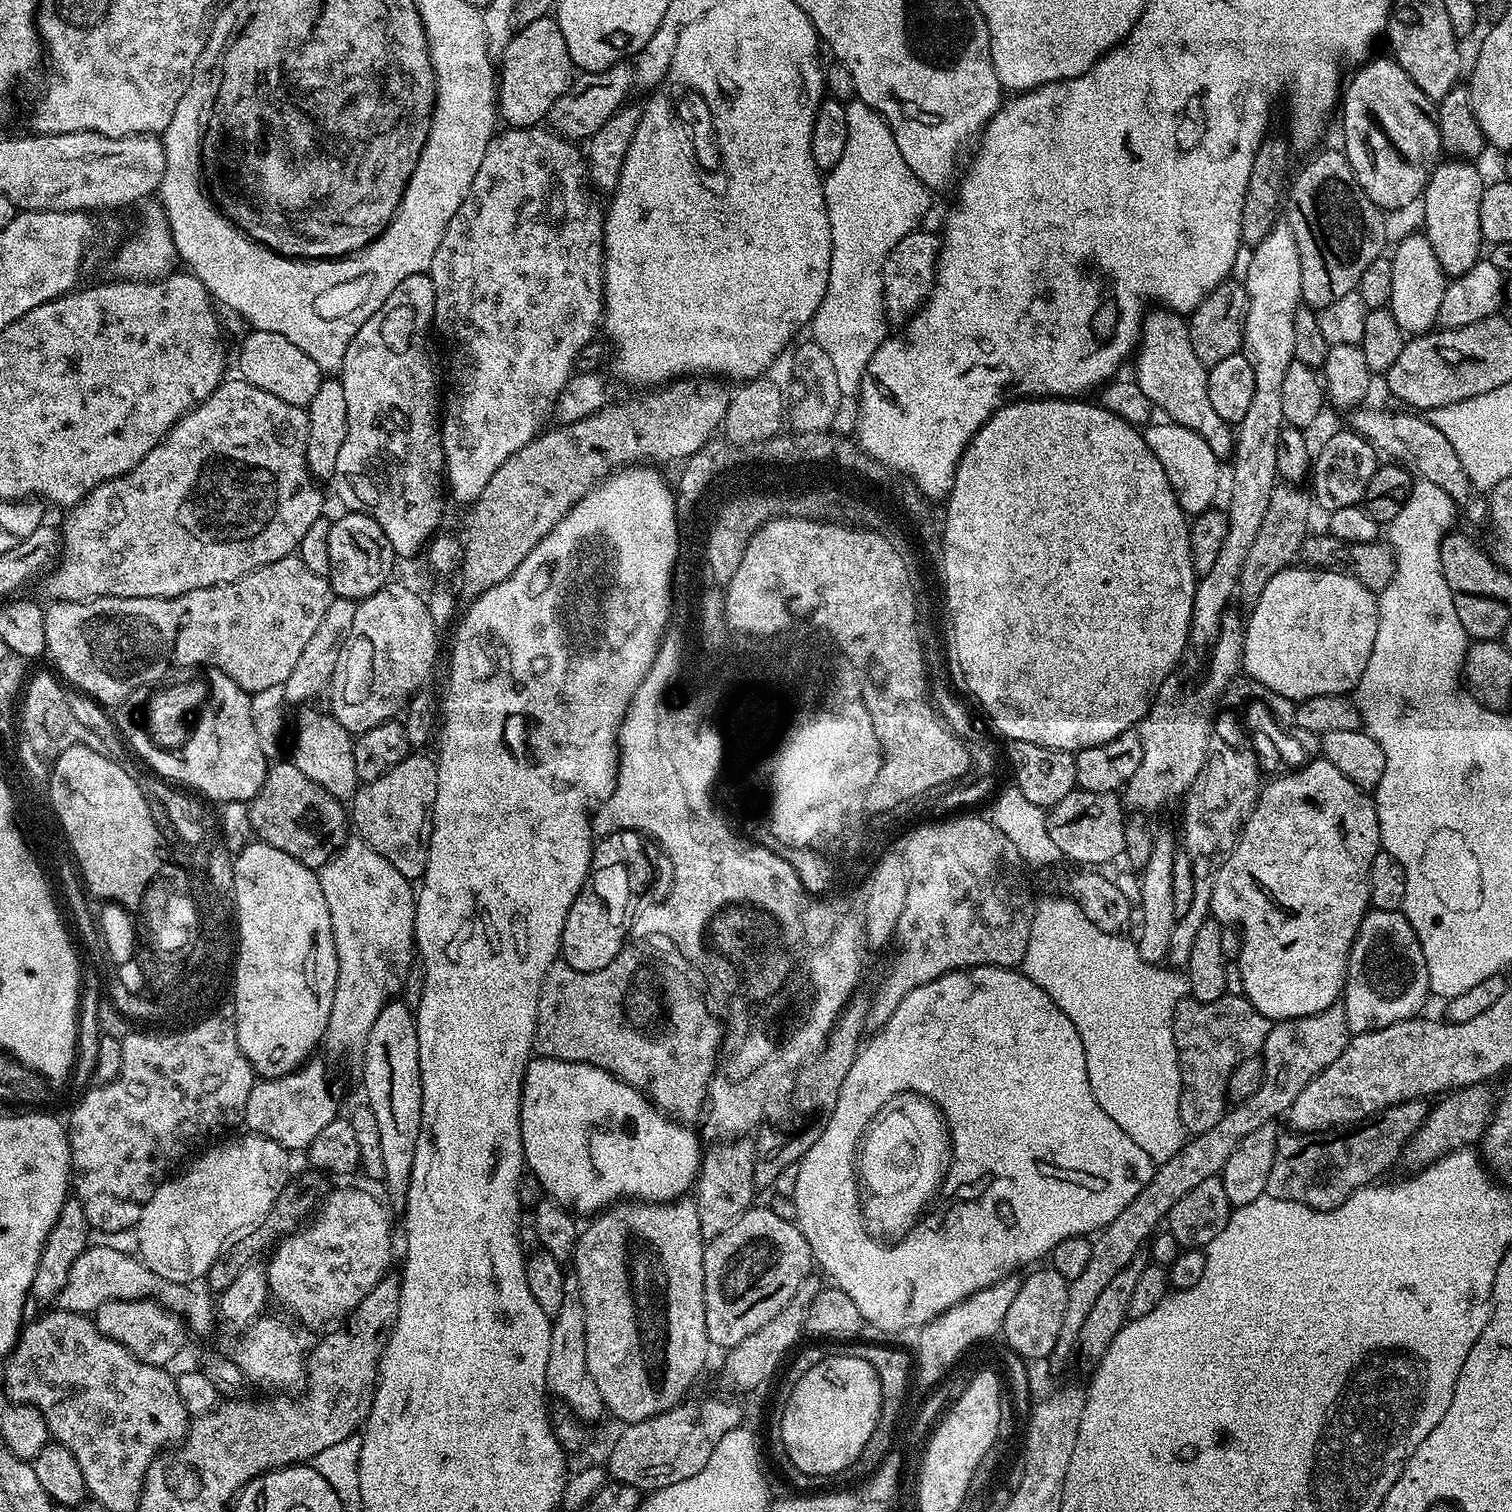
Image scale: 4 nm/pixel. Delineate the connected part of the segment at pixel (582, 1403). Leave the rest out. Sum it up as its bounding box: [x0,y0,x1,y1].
[546,1274,606,1421]

